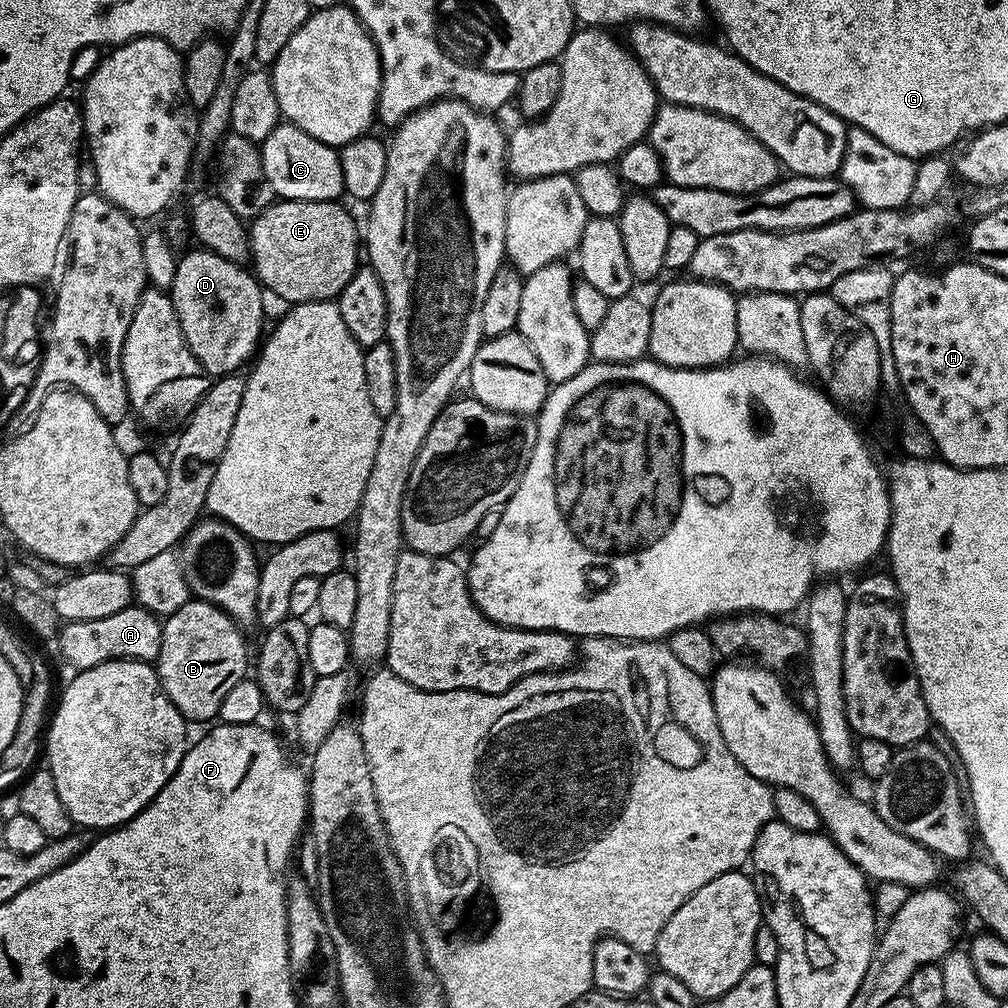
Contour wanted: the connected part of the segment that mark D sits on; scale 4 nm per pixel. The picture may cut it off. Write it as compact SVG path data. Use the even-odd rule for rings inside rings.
M195 250L181 255L176 262L174 282L170 295L182 334L200 365L209 377L230 376L241 371L240 367L257 355L262 343L264 328L264 296L262 285L247 267L235 264L232 260L222 258L207 250Z

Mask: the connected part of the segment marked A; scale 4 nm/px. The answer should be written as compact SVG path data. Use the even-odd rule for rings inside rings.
M129 606L126 610L118 610L118 614L110 614L110 618L98 618L90 622L68 622L59 629L60 652L73 664L73 669L93 668L102 662L111 660L142 660L154 662L162 646L162 624L153 613L139 606Z

